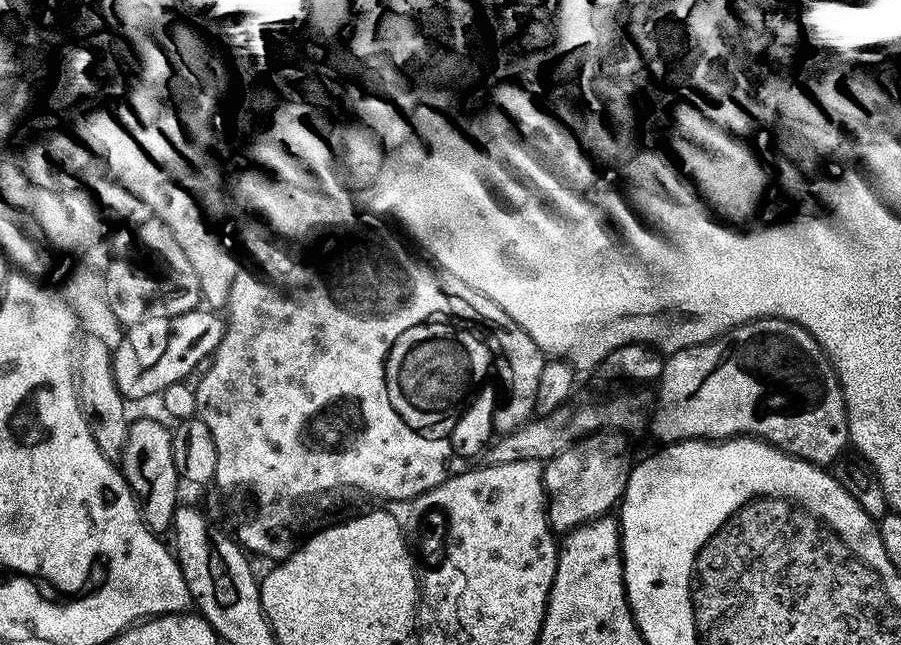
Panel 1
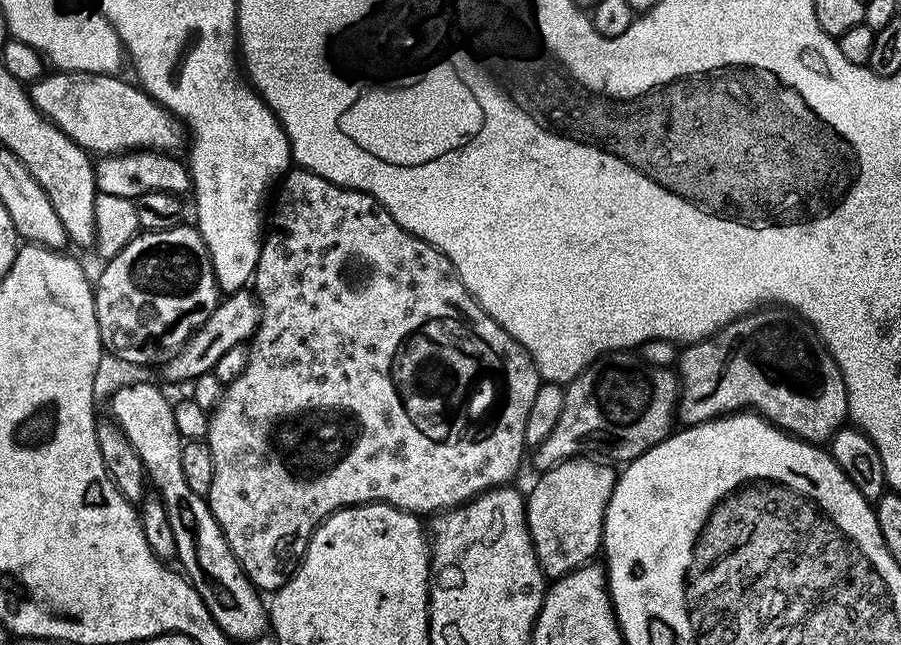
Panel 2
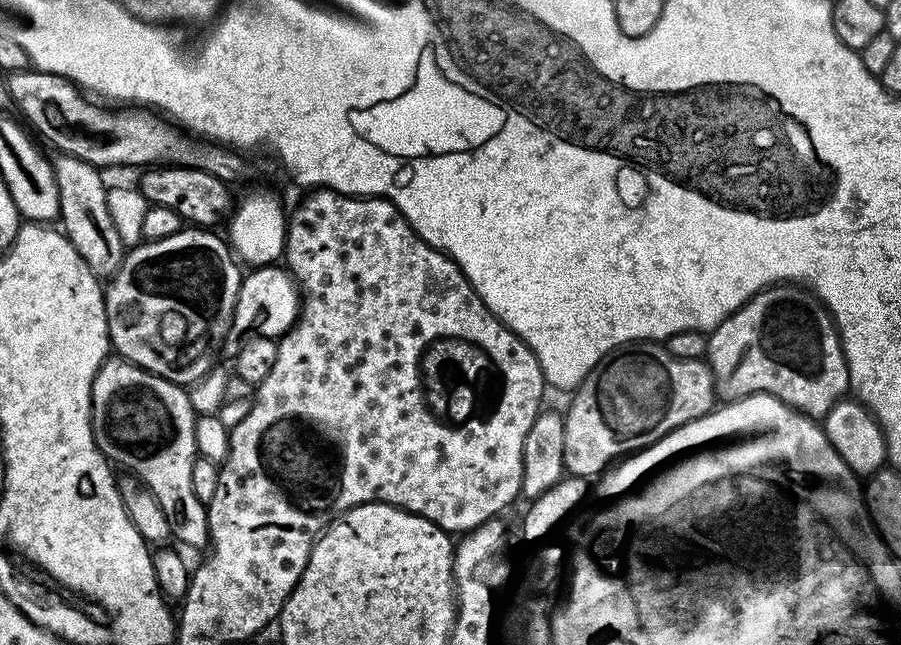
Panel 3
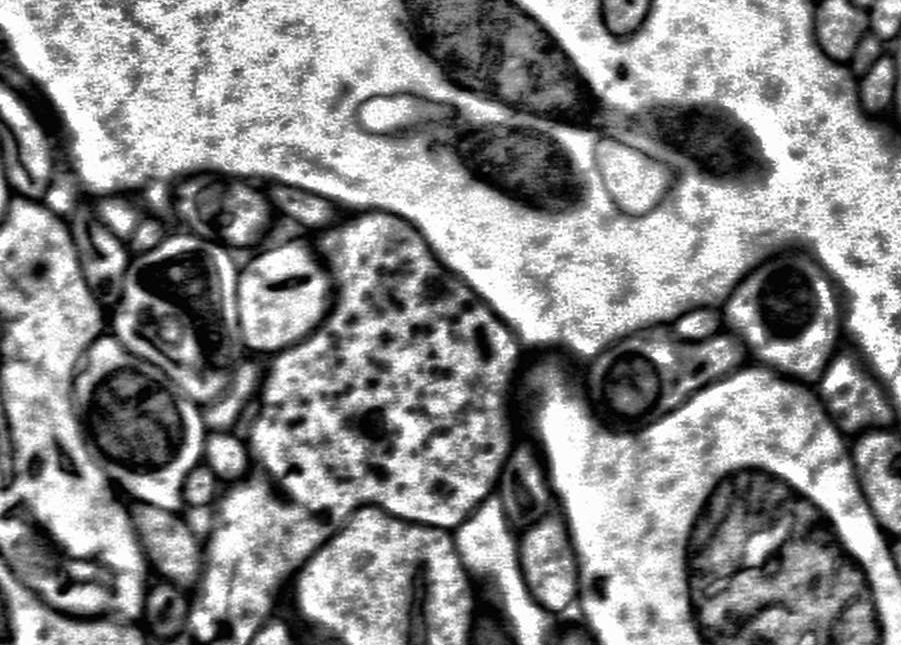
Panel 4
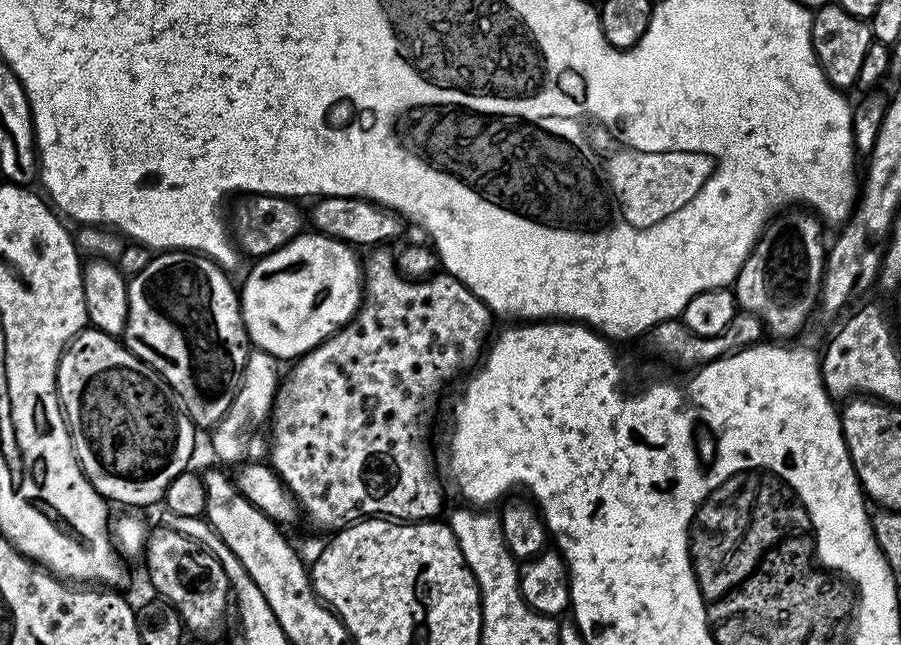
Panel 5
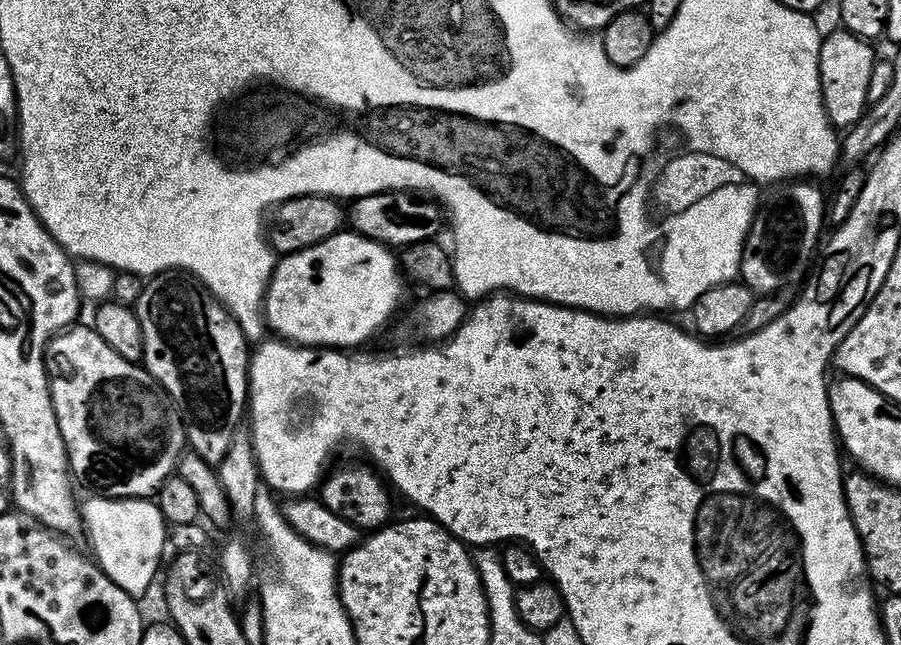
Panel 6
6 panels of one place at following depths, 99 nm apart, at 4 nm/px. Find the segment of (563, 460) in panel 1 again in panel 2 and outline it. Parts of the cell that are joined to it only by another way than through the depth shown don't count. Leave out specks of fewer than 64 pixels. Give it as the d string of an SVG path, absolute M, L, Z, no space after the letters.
M581 454L570 460L562 461L560 465L554 466L547 472L539 473L535 477L537 480L532 493L527 493L528 529L536 556L540 559L540 569L544 571L545 577L555 578L570 574L575 568L595 561L601 551L600 539L606 536L604 511L614 494L618 472L617 469L611 468L613 467L611 463L599 464L596 460L587 459L590 458Z

